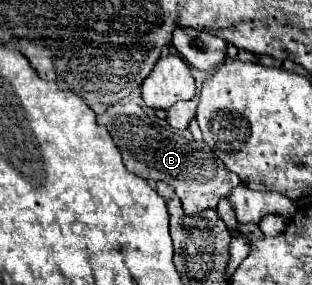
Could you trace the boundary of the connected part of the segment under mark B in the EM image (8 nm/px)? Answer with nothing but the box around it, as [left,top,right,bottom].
[97,102,241,216]

